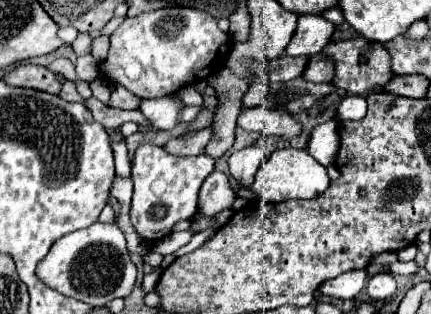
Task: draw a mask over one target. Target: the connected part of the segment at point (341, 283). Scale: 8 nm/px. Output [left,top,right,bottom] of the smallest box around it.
[320,270,368,298]

